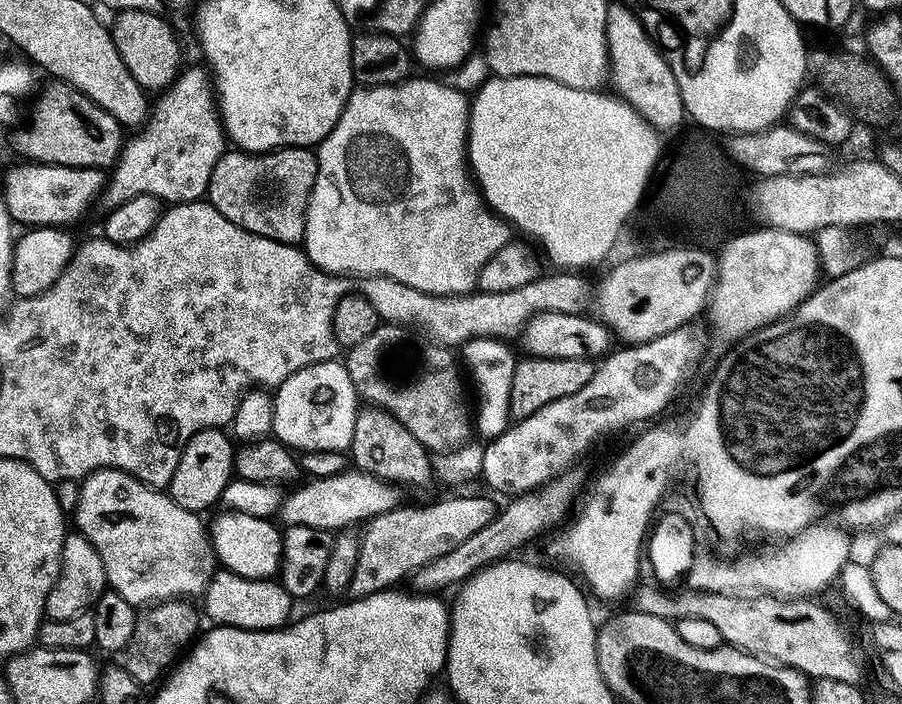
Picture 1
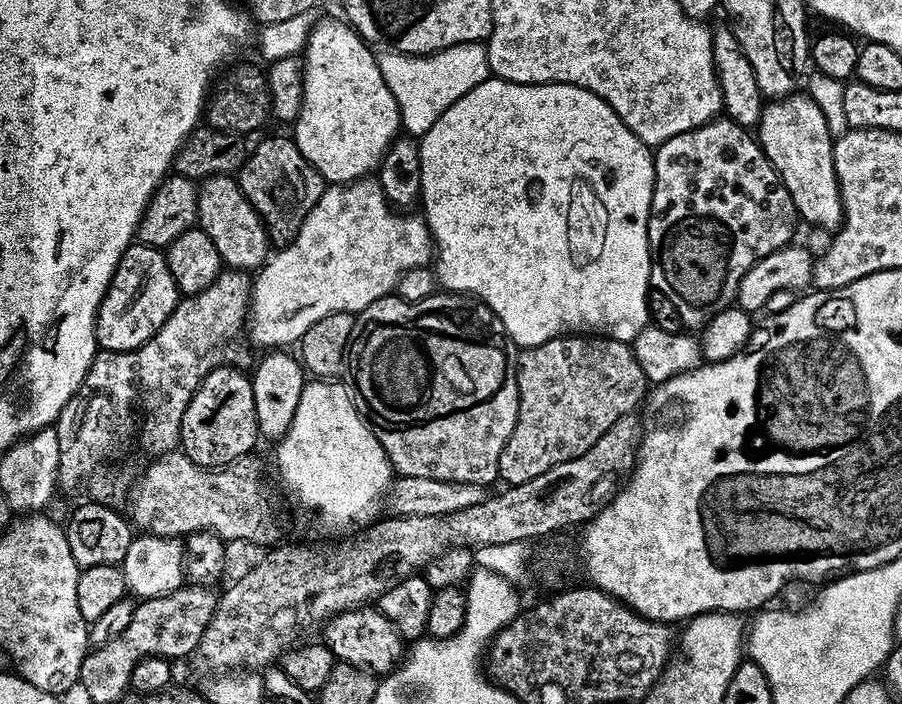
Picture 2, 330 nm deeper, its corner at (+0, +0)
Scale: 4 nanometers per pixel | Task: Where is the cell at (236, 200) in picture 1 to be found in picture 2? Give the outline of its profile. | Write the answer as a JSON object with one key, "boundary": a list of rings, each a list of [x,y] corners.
{"boundary":[[[268,136],[257,148],[249,151],[248,158],[240,167],[238,181],[242,194],[247,198],[250,206],[257,211],[268,230],[268,239],[277,249],[288,247],[296,239],[298,230],[310,214],[310,210],[322,198],[326,182],[320,177],[320,172],[298,150],[295,139],[284,136]]]}

